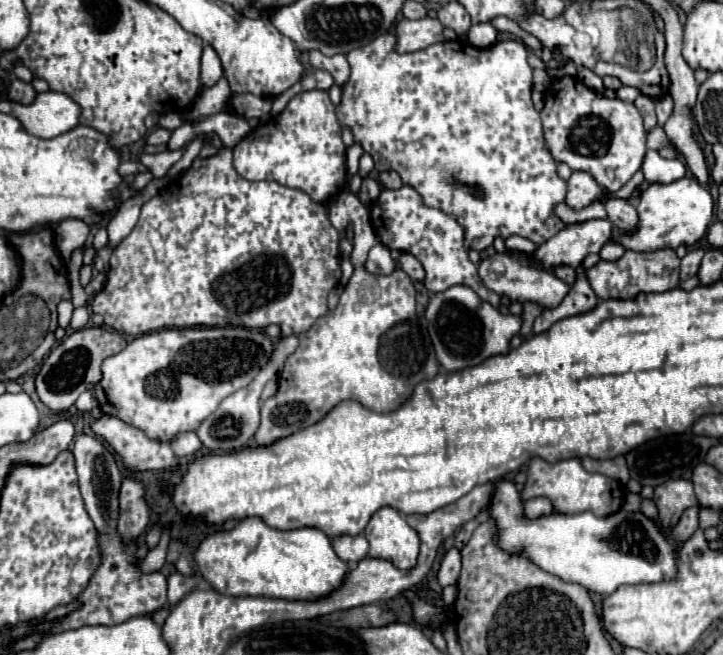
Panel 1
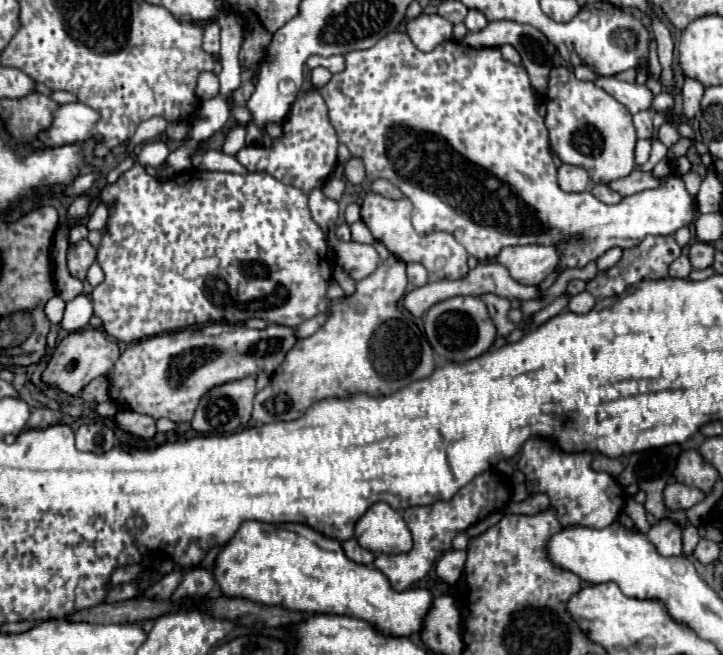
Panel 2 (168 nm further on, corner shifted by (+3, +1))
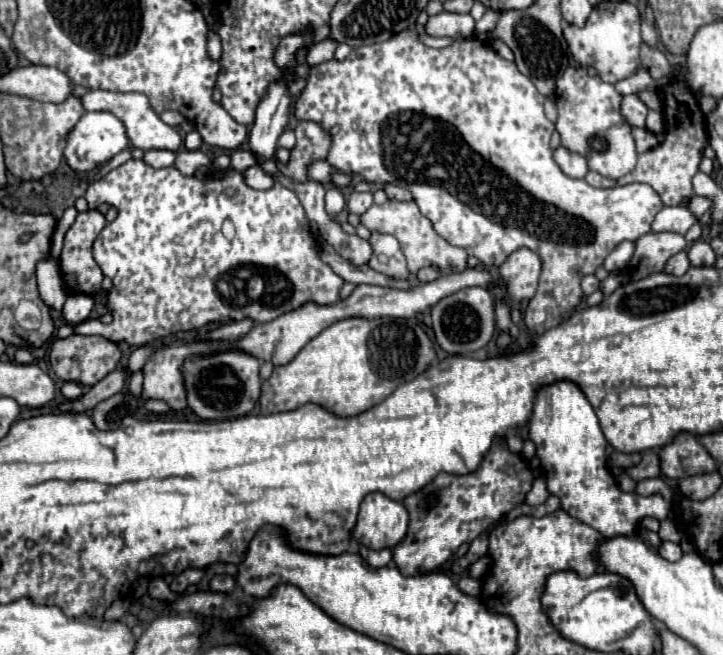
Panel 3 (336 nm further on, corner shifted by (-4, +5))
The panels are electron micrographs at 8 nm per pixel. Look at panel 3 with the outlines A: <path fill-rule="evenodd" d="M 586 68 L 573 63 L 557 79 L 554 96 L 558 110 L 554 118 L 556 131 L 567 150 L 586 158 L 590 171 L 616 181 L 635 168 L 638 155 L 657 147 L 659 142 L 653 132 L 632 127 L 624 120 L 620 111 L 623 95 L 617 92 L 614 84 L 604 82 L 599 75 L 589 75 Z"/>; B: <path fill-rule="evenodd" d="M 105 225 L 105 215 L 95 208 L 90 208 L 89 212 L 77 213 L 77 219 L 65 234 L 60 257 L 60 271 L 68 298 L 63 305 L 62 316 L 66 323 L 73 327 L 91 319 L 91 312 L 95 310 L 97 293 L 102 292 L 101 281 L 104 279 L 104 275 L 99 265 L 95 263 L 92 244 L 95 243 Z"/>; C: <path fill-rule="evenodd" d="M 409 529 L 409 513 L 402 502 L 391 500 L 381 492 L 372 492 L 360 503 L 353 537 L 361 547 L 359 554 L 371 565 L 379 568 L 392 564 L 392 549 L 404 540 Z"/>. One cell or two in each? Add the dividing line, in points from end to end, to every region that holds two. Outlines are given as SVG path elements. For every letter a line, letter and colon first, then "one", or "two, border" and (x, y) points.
A: two, border (632, 127), (631, 135), (634, 138), (638, 154)
B: two, border (68, 295), (71, 293), (86, 293), (96, 298)
C: two, border (361, 545), (364, 544), (372, 549), (381, 549), (383, 547), (391, 549)

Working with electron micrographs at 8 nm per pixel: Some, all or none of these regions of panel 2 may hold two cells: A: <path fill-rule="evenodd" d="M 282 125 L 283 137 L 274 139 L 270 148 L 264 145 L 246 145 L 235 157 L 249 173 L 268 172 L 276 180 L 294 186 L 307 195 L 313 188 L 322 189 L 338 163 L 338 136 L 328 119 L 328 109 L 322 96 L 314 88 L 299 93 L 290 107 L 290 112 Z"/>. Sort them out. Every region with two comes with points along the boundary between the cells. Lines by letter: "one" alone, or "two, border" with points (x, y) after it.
A: one

